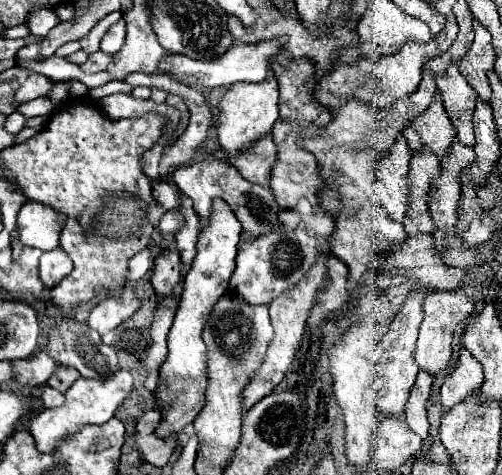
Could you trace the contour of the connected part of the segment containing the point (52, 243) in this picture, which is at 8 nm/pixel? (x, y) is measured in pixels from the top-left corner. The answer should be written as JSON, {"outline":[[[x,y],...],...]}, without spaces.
{"outline":[[[25,204],[17,214],[19,240],[25,246],[41,250],[55,250],[59,246],[59,232],[65,216],[41,204]]]}

